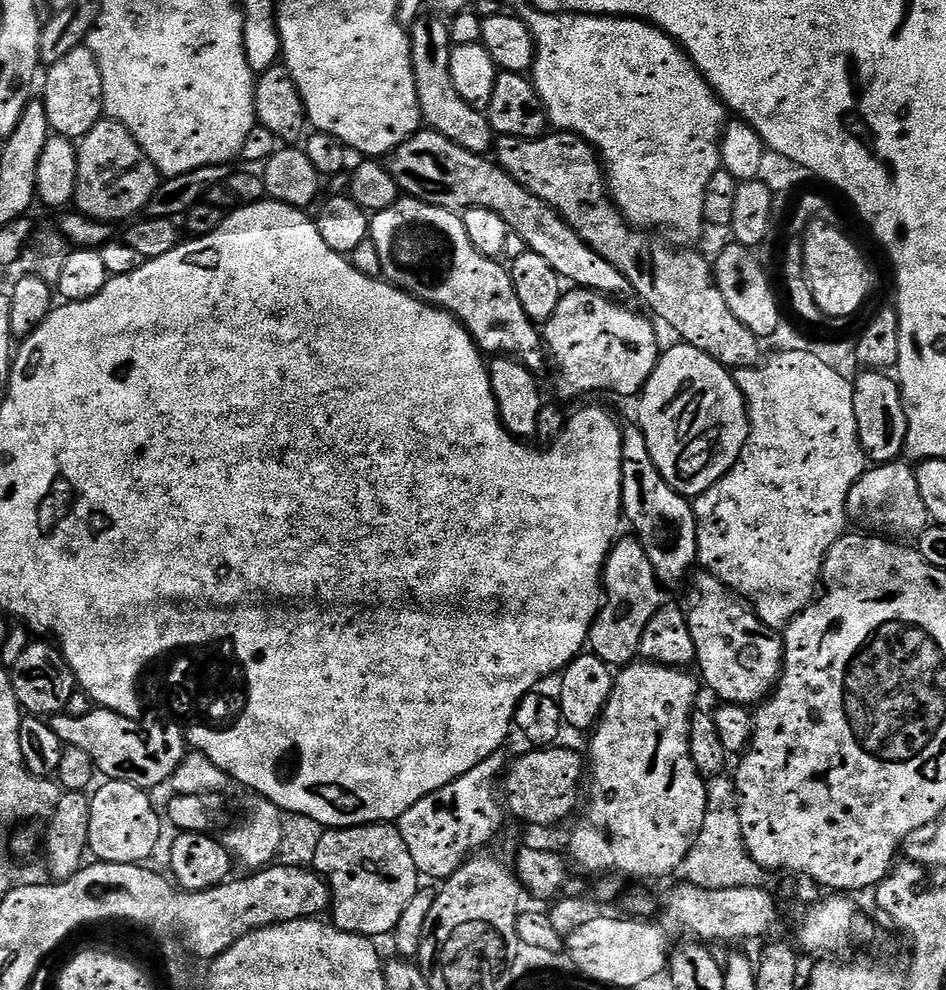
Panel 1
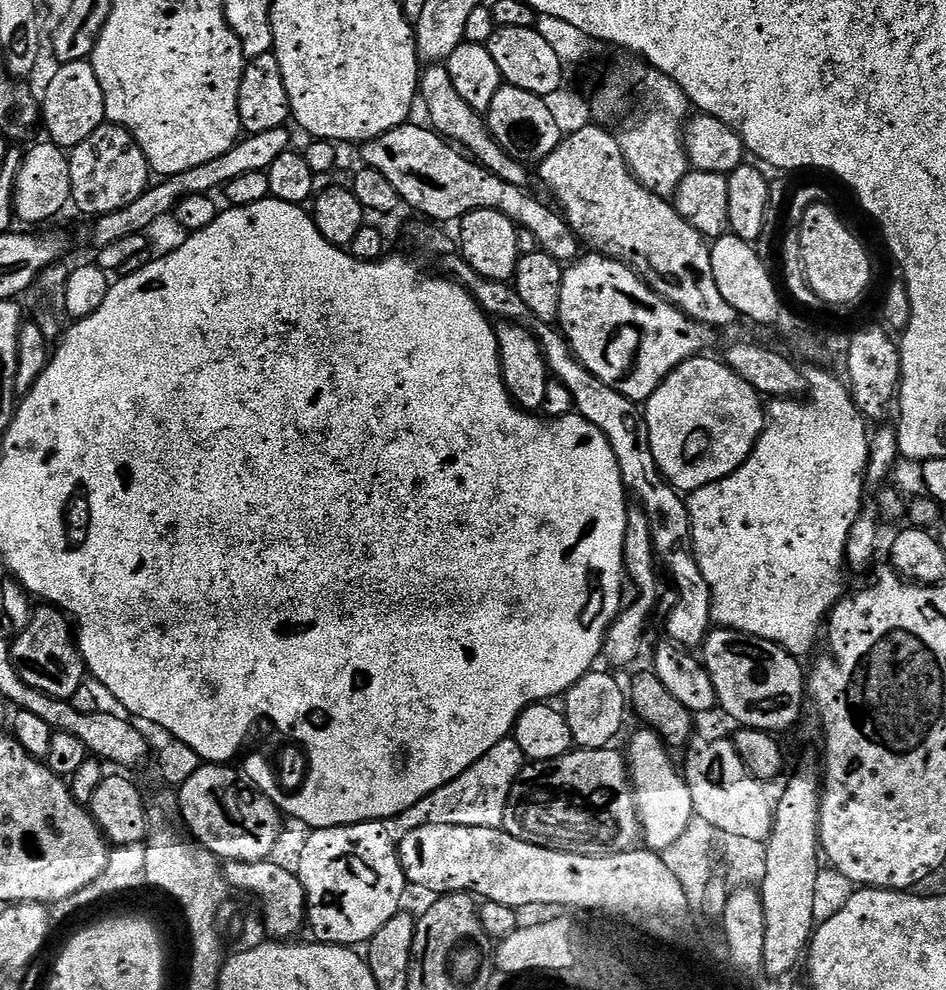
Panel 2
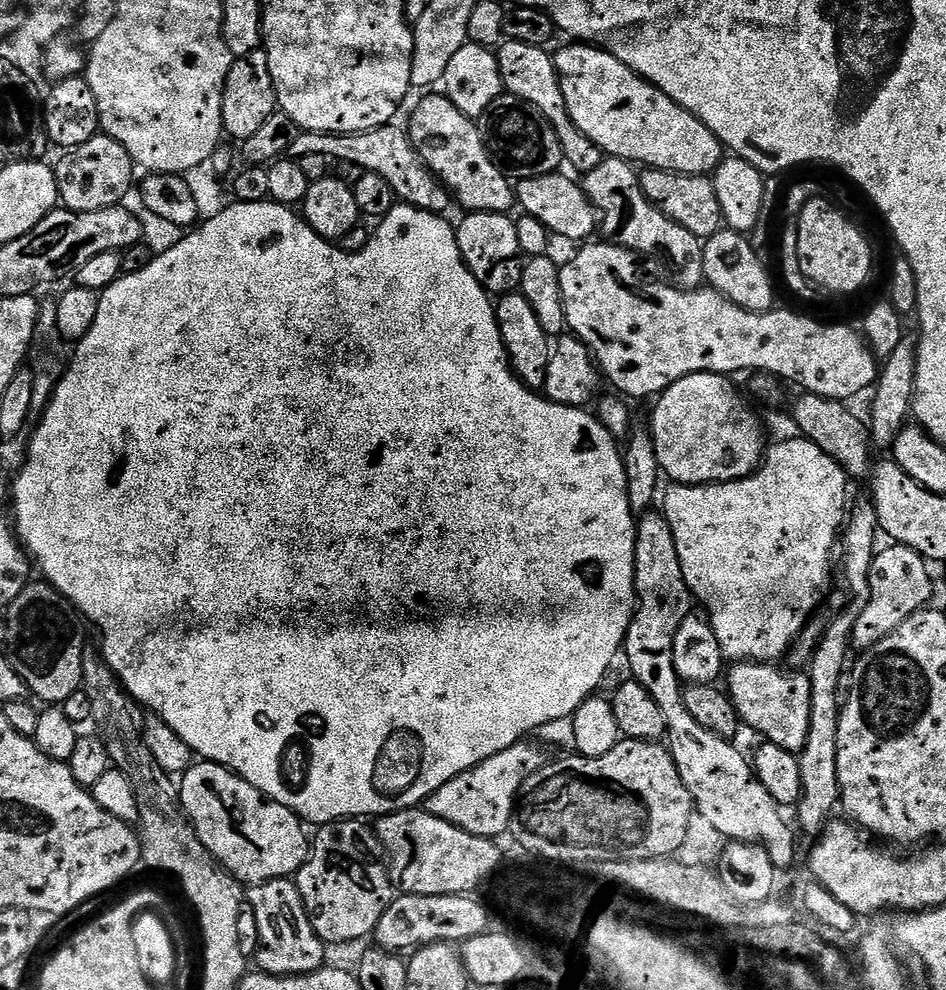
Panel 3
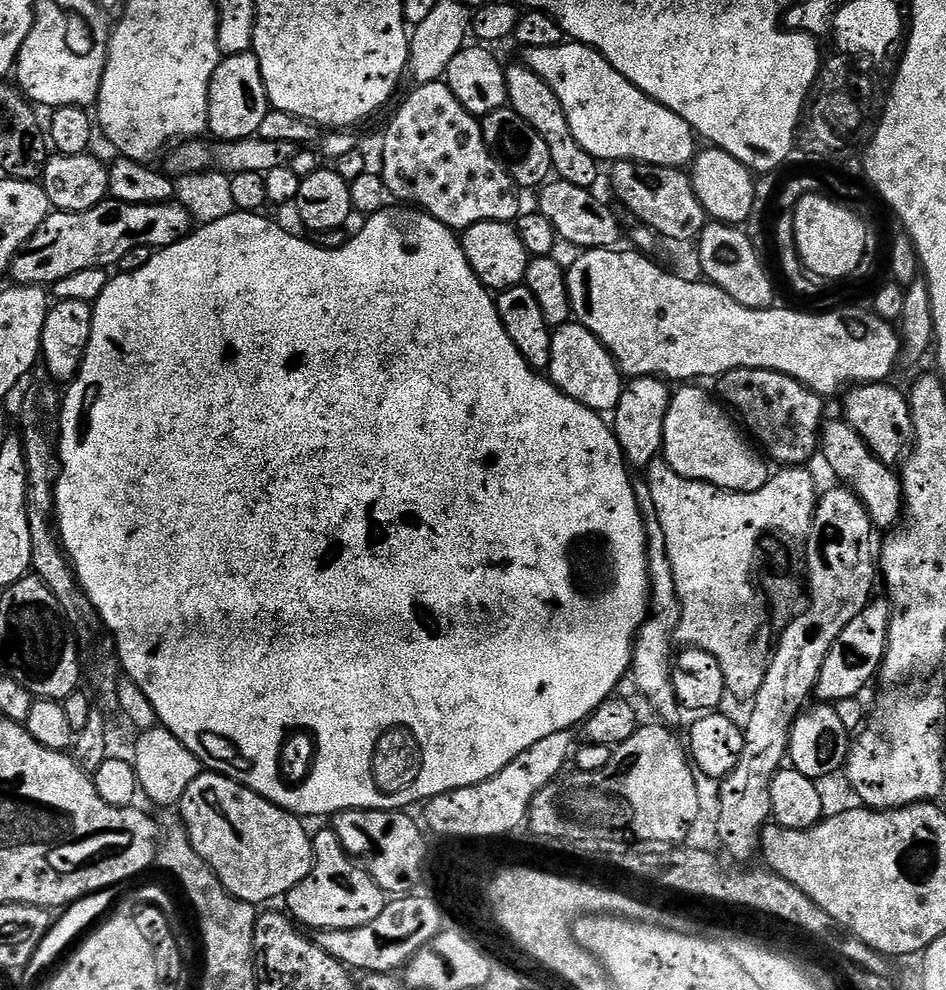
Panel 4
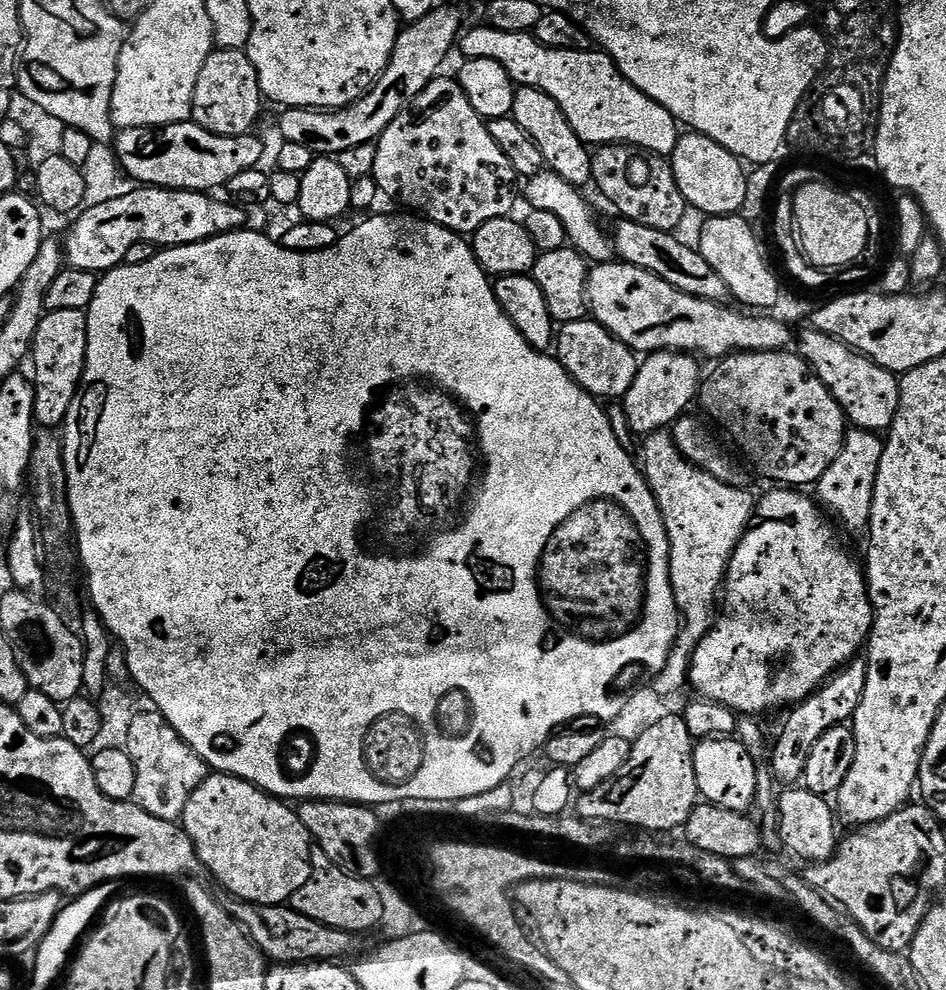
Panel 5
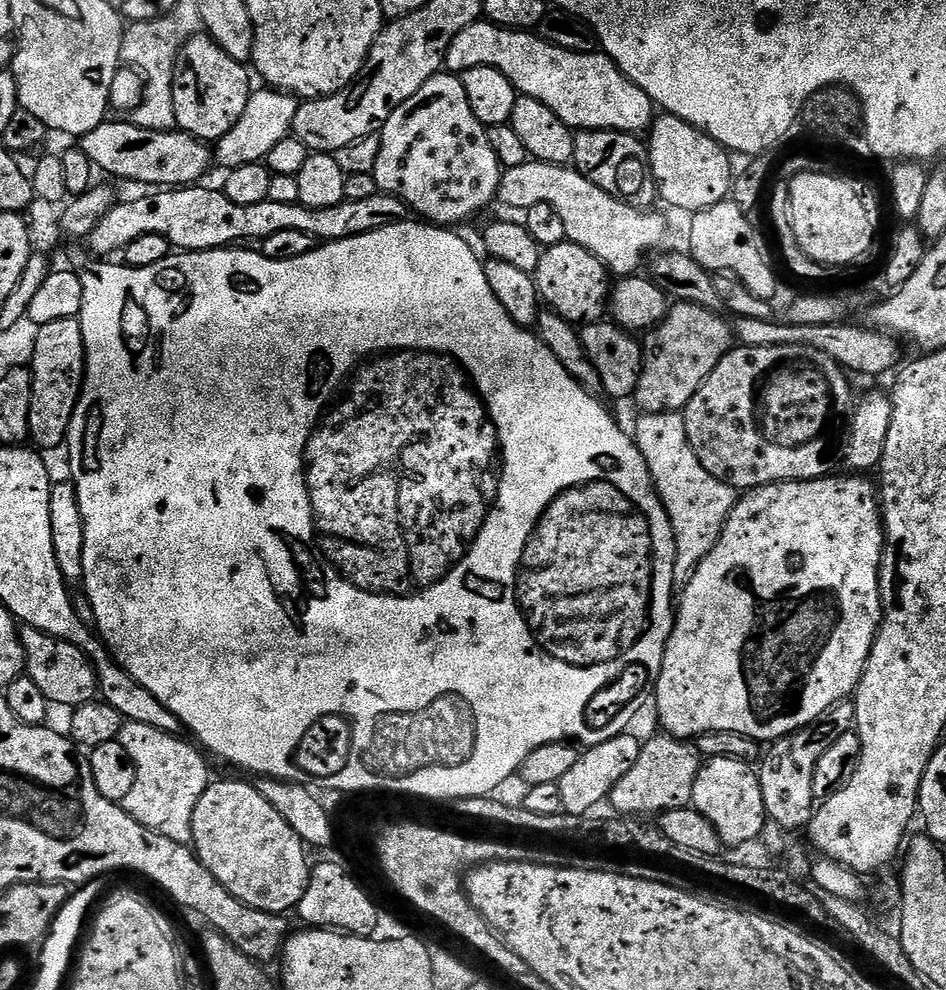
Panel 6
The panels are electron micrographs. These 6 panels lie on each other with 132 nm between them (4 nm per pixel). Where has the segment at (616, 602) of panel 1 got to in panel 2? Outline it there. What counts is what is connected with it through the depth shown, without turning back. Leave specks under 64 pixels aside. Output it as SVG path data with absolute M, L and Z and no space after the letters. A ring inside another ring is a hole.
M639 506L629 507L626 518L626 542L624 543L624 571L627 579L636 587L636 601L621 608L620 615L608 627L608 633L604 635L603 659L613 664L611 667L624 668L632 664L640 656L644 648L644 631L648 628L648 615L656 604L656 572L658 573L658 561L654 542L650 534L650 522L646 514Z

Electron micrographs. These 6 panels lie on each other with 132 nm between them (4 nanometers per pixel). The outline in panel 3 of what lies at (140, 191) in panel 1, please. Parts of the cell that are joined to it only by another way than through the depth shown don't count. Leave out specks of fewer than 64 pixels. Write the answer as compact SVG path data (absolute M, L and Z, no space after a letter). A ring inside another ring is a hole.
M97 134L94 138L90 138L90 142L65 151L61 156L64 157L60 161L55 161L54 171L58 182L59 203L69 212L93 212L94 210L115 208L121 203L126 192L134 186L134 180L132 180L134 165L130 154L126 154L124 147L114 138Z

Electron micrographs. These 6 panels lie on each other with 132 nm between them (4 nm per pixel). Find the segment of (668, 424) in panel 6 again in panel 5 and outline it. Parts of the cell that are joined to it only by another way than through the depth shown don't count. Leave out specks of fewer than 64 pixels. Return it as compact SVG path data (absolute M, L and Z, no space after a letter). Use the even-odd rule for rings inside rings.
M668 430L651 432L643 437L638 448L638 464L664 519L670 546L670 582L683 621L666 666L650 684L651 689L663 698L671 698L680 687L685 687L692 652L712 628L728 563L754 519L754 496L752 500L748 490L723 484L704 469L690 463L680 453Z

